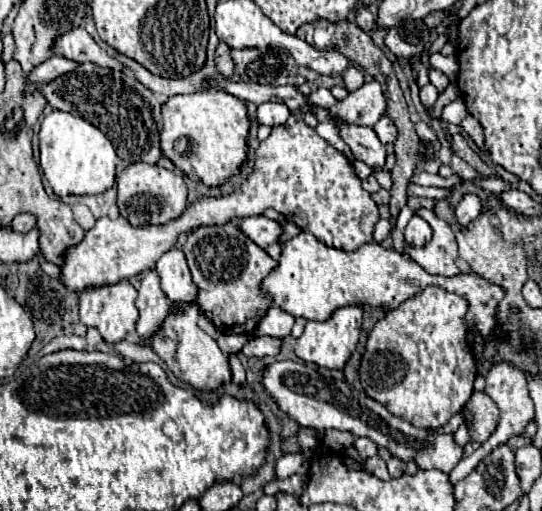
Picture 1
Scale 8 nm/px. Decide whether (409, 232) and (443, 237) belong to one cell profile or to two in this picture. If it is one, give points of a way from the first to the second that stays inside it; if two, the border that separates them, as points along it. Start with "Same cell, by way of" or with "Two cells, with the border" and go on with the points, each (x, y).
Two cells, with the border (405, 244), (422, 248), (432, 240), (433, 231), (430, 224), (425, 219), (422, 219), (417, 212)

